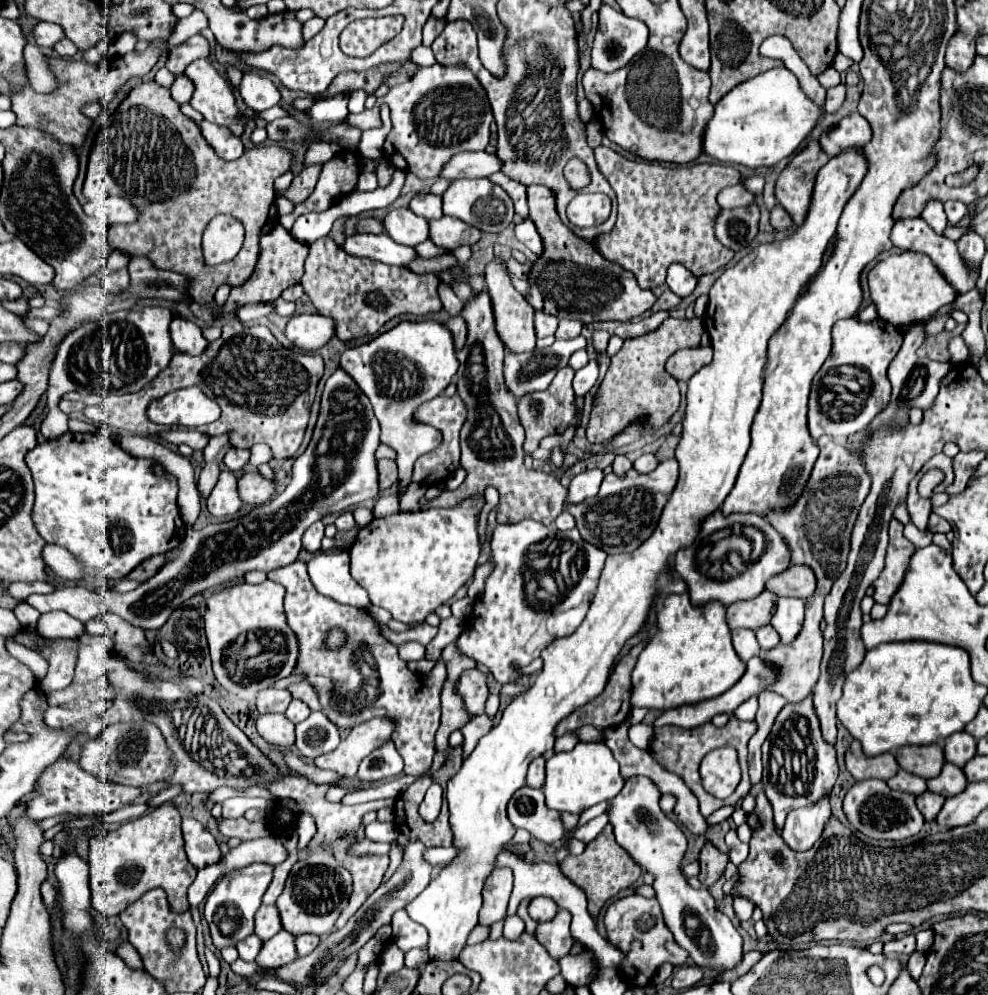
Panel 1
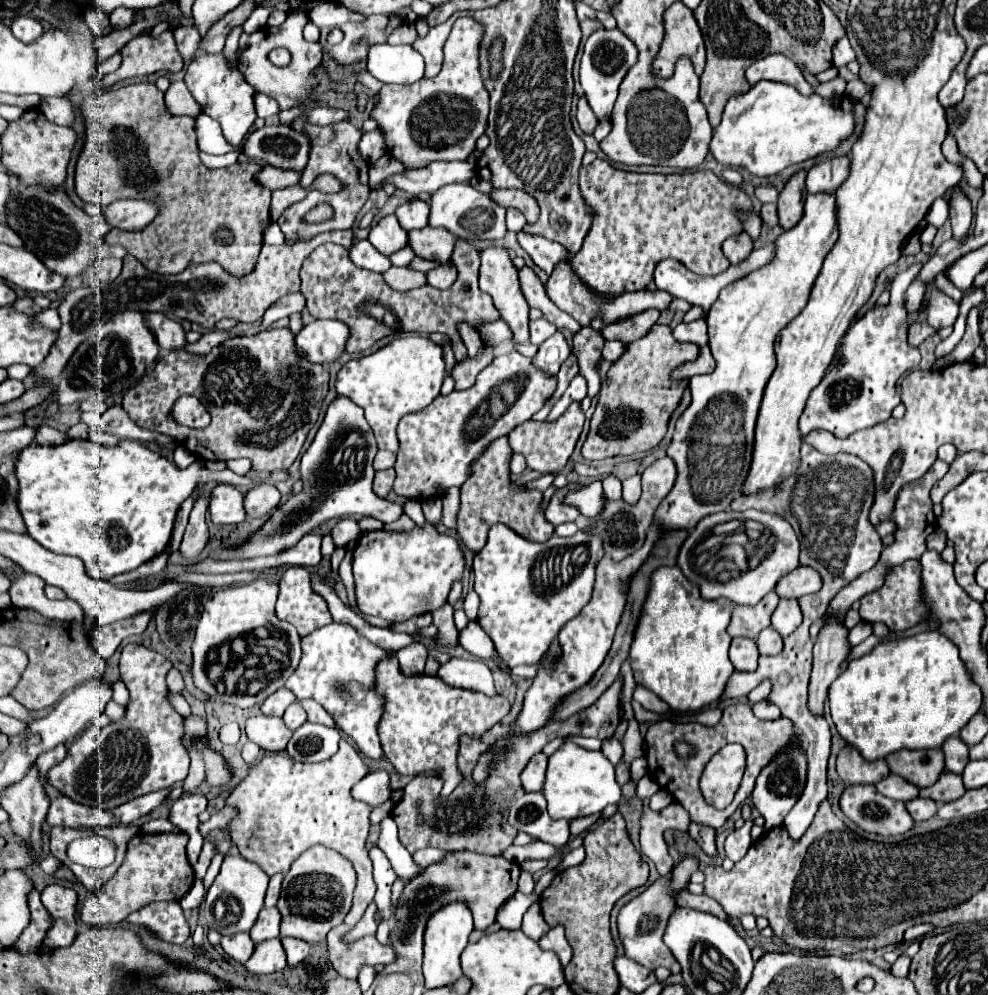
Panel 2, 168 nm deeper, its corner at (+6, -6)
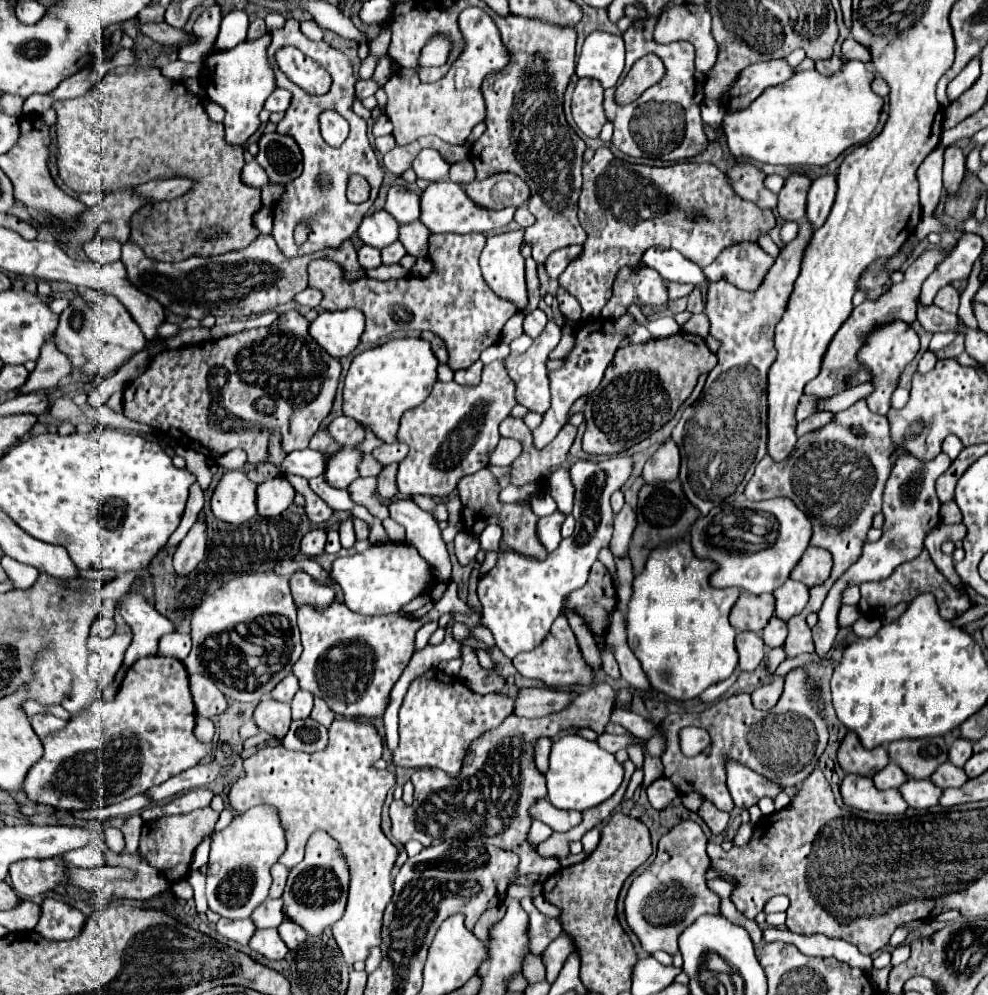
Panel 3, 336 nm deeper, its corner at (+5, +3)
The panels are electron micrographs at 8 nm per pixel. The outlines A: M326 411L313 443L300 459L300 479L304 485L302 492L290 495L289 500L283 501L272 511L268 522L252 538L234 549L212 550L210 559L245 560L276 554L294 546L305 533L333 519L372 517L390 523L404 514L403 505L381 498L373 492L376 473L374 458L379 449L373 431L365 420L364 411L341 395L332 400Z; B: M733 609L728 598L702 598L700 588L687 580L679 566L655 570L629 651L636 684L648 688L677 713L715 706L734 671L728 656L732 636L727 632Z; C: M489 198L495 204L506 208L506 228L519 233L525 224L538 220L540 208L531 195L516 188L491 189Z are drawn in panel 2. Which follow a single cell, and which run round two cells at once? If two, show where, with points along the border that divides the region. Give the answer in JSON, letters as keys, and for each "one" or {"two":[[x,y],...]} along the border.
{"A":"one","B":"one","C":{"two":[[506,209],[509,207],[516,208],[528,222]]}}

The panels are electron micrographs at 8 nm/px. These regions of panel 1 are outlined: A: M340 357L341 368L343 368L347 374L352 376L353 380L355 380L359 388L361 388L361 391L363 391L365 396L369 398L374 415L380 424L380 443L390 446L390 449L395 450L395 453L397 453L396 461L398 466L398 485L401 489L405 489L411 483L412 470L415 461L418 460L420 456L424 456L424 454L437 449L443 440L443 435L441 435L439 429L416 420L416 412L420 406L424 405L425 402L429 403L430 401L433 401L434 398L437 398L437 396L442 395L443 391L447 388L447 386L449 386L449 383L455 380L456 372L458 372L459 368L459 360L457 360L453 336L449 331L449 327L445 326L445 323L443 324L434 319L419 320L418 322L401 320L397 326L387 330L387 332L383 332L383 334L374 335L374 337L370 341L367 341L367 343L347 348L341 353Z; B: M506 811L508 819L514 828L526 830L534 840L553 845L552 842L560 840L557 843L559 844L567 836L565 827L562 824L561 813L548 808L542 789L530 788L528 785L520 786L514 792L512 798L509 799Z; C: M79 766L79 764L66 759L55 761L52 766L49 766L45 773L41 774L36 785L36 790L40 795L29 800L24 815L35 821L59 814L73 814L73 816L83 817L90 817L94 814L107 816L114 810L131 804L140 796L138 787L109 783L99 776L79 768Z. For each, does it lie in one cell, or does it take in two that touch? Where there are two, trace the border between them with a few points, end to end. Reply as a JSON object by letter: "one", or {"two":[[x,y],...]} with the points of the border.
{"A":"one","B":"one","C":"one"}

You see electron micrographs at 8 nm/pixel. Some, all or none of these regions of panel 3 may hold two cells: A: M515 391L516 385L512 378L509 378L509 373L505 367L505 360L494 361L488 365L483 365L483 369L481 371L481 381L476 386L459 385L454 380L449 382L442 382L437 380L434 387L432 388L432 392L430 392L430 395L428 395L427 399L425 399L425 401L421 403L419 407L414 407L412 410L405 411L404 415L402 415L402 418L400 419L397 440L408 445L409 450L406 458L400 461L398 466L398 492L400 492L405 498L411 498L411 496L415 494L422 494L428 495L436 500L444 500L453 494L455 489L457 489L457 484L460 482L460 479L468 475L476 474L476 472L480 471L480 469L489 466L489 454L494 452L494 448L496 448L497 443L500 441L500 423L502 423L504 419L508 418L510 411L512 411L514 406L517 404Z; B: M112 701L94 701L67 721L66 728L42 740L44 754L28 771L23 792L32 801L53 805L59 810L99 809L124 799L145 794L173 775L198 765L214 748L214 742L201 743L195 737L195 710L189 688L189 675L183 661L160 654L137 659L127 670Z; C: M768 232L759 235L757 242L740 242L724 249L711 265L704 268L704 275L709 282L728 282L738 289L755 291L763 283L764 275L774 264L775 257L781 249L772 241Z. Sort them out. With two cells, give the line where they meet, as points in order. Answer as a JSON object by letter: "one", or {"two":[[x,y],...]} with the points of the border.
{"A":"one","B":"one","C":{"two":[[757,241],[757,244],[774,258]]}}

